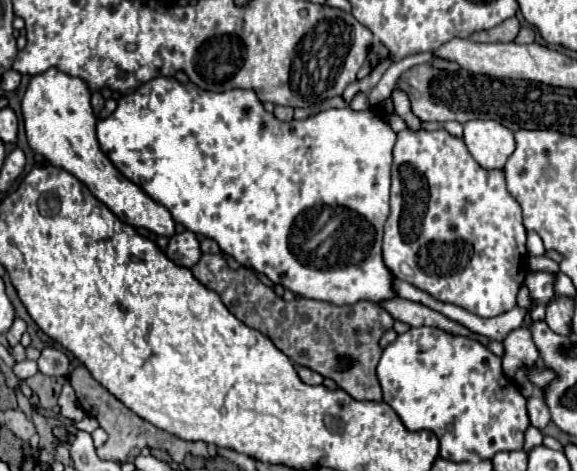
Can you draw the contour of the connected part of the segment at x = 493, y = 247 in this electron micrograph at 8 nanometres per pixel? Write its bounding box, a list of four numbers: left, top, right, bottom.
[384,130,528,318]

